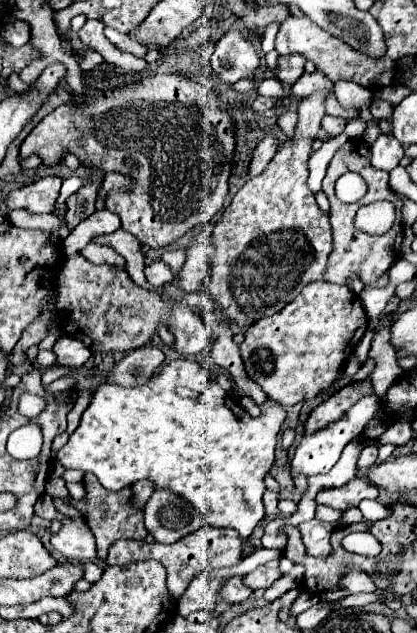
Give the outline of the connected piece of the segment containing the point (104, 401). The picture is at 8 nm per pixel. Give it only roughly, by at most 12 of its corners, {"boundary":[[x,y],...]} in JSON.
{"boundary":[[198,362],[102,384],[56,452],[246,540],[288,412]]}

